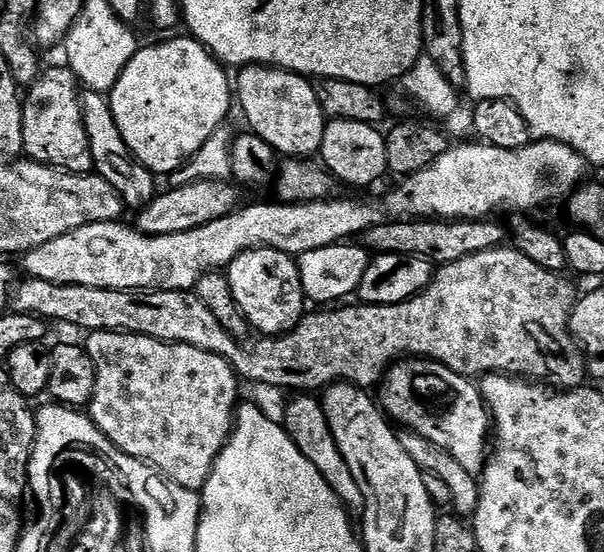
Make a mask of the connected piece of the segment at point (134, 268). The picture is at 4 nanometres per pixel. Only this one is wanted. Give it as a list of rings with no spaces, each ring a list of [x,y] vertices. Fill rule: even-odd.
[[[531,140],[519,150],[501,150],[495,146],[477,144],[478,146],[451,145],[449,150],[440,156],[433,164],[434,182],[429,182],[427,171],[421,170],[409,175],[395,190],[387,192],[383,198],[375,202],[357,202],[354,198],[331,197],[329,200],[317,202],[258,202],[255,206],[243,205],[222,218],[212,220],[200,228],[185,230],[183,234],[172,236],[148,236],[142,234],[133,225],[125,226],[125,221],[93,222],[84,228],[76,228],[64,236],[56,236],[56,240],[48,240],[48,244],[40,244],[40,248],[26,251],[21,259],[25,272],[31,278],[59,282],[60,284],[80,284],[101,290],[188,290],[205,274],[221,271],[229,267],[236,256],[261,246],[276,248],[285,254],[295,256],[304,252],[312,252],[316,248],[337,246],[347,240],[355,239],[385,222],[396,222],[403,218],[441,218],[457,220],[459,218],[486,218],[494,216],[497,210],[514,210],[510,212],[530,212],[538,210],[549,202],[569,199],[570,195],[587,181],[588,163],[580,152],[576,152],[568,144]],[[438,190],[446,194],[446,203],[437,206]]]

